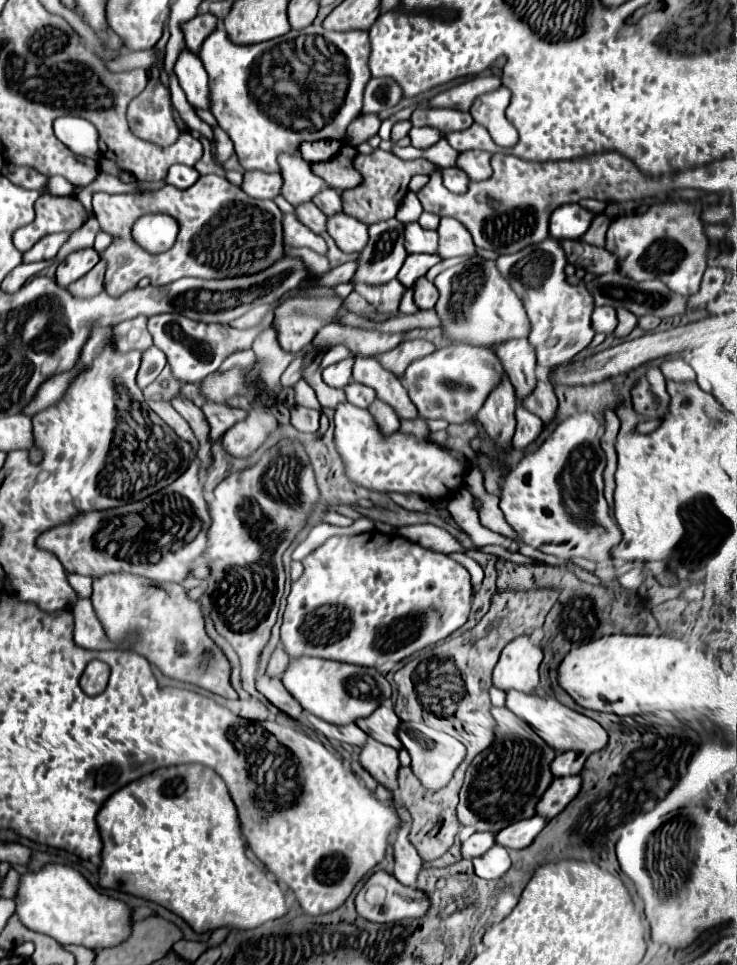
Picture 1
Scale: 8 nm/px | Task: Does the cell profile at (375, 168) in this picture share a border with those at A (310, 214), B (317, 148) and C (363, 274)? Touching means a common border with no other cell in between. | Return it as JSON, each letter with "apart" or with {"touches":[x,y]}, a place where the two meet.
{"A":"apart","B":"apart","C":{"touches":[382,220]}}

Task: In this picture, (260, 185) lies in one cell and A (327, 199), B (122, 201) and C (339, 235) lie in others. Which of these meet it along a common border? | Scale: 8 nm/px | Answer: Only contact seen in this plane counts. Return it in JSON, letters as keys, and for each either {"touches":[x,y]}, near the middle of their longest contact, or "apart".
{"A":"apart","B":{"touches":[253,197]},"C":"apart"}

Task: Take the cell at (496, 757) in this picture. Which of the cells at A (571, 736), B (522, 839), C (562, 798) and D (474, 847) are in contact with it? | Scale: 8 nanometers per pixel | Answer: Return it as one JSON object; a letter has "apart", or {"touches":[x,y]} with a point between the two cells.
{"A":{"touches":[531,728]},"B":{"touches":[516,822]},"C":{"touches":[543,795]},"D":{"touches":[489,830]}}

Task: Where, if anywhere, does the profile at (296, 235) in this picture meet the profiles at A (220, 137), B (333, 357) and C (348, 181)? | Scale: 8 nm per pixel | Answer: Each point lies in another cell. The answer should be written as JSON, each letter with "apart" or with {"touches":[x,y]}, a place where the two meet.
{"A":"apart","B":"apart","C":"apart"}

